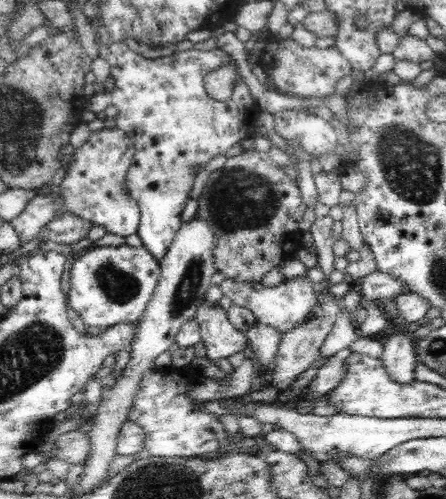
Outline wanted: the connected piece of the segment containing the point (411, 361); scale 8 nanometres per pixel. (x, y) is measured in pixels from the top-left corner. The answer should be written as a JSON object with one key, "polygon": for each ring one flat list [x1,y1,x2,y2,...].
{"polygon":[[396,330,398,332,392,334,383,345,384,352,380,360,392,381,411,384,415,380,414,370,418,361,416,342,408,330]]}

